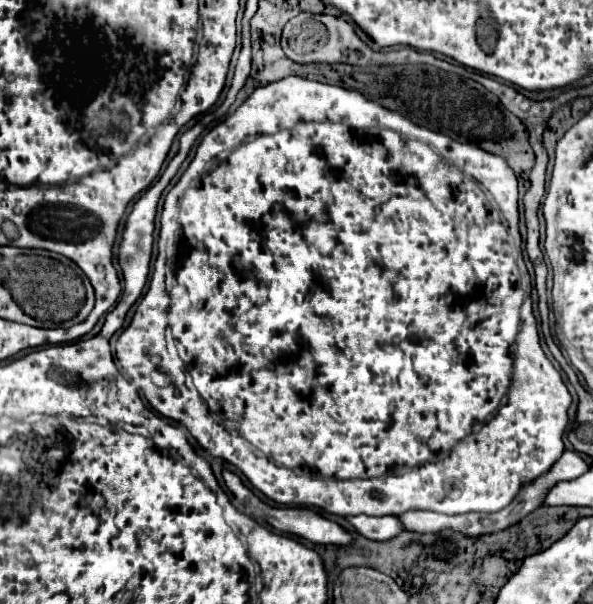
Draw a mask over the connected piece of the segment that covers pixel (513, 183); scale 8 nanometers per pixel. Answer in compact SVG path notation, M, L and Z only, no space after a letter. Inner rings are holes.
M287 76L261 86L237 108L235 114L203 136L191 164L169 190L163 204L157 244L159 256L154 263L149 290L145 300L137 306L131 324L119 334L115 356L131 376L133 384L141 388L153 410L183 424L207 454L237 466L259 492L279 504L315 506L337 516L385 516L409 508L441 514L497 512L515 498L521 484L541 476L561 458L565 450L563 432L567 426L567 410L571 406L571 394L561 380L561 372L553 368L539 344L538 322L529 299L533 286L522 257L517 196L517 178L501 156L489 154L473 144L455 142L441 132L415 126L405 116L385 110L355 90L299 76ZM177 290L193 298L193 302L177 302L177 306L197 306L197 310L169 310L169 298L173 298ZM169 318L197 318L199 326L170 327ZM177 342L189 342L189 350L181 354L181 359ZM160 362L185 362L196 389L207 402L195 388L189 392L185 384L175 382L163 390L157 388L151 382L151 372L158 370ZM467 436L469 446L459 446L461 438ZM295 470L303 470L307 476L299 476Z

